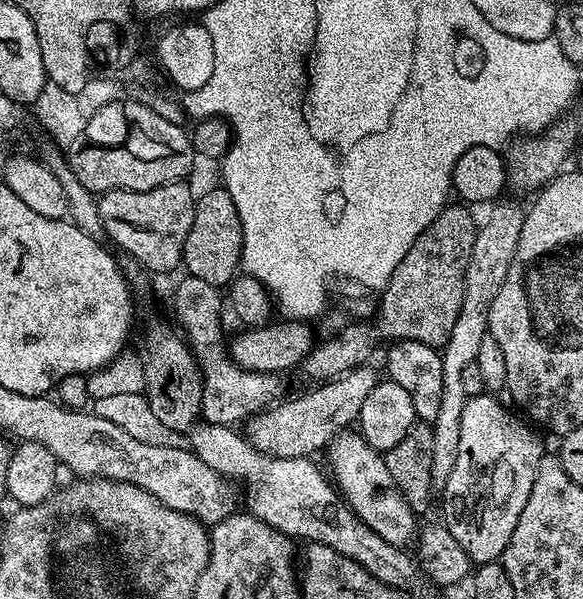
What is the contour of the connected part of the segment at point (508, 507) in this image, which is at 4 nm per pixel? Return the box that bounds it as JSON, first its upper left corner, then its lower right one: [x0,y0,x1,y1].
[443,392,543,564]

